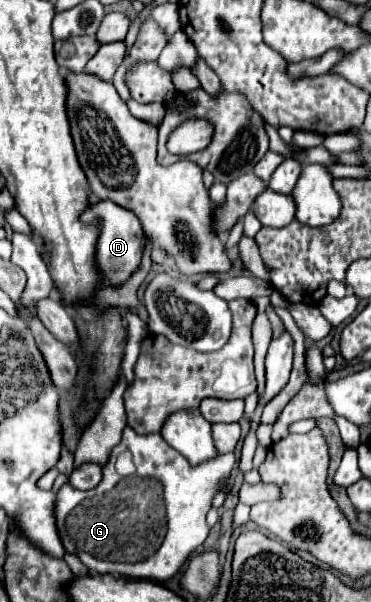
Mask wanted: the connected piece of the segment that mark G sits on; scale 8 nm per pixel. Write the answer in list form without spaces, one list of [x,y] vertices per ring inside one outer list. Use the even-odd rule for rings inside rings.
[[[132,427],[124,429],[120,445],[112,449],[110,461],[104,465],[104,477],[98,487],[78,491],[66,481],[54,501],[56,529],[64,549],[76,555],[90,573],[116,573],[130,579],[166,581],[174,577],[206,541],[206,513],[212,507],[218,483],[226,479],[236,463],[235,455],[218,455],[202,467],[190,467],[162,435],[138,435]],[[124,451],[132,453],[136,471],[128,477],[116,473],[116,457]]]

